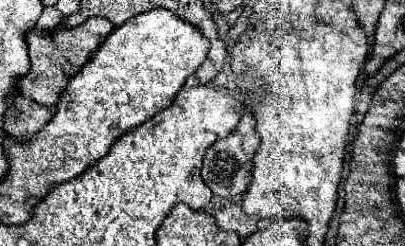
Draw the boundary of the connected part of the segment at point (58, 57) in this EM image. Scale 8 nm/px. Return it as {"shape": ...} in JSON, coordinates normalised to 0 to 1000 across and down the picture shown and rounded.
{"shape":[[[227,69],[178,118],[128,118],[128,126],[79,118],[64,142],[79,280],[44,337],[49,386],[74,394],[79,411],[89,411],[109,435],[133,435],[143,419],[148,378],[163,362],[163,321],[183,313],[217,256],[217,240],[242,207],[242,183],[252,183],[252,167],[277,126],[281,126],[281,102],[252,69]]]}

